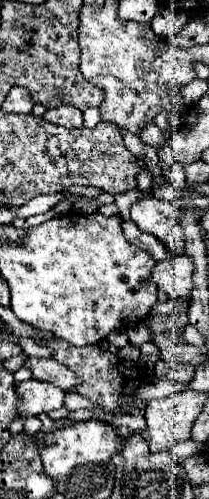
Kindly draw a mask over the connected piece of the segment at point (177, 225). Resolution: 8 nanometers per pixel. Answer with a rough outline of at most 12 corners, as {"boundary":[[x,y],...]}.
{"boundary":[[142,197],[132,221],[172,255],[184,253],[182,207]]}

